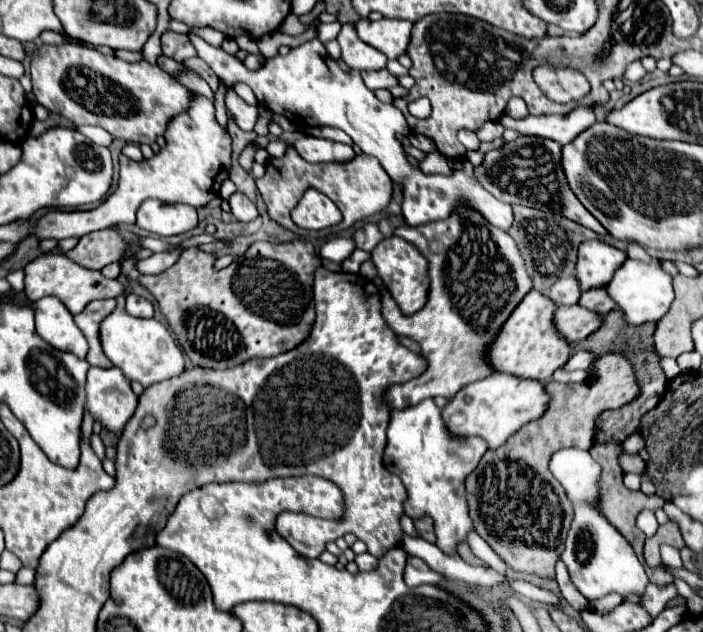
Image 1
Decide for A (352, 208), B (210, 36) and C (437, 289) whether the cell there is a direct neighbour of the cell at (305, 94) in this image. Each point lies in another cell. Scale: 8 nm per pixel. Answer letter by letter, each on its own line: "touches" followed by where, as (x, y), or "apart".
A: touches (380, 165)
B: touches (205, 40)
C: touches (451, 212)

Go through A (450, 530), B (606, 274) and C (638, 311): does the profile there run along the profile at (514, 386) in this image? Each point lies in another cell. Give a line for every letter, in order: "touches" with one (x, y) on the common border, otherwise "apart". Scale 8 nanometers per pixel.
A: touches (461, 435)
B: apart
C: apart

